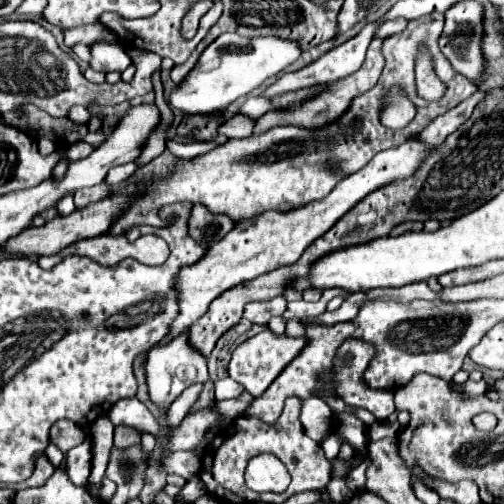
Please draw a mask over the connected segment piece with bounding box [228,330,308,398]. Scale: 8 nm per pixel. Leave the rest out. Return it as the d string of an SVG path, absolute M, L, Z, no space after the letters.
M264 330L254 338L250 338L248 342L240 344L238 350L234 350L232 362L228 366L228 374L236 382L240 382L251 395L258 398L276 379L276 376L306 348L306 344L308 344L306 336L294 338L288 334L274 334L272 330Z

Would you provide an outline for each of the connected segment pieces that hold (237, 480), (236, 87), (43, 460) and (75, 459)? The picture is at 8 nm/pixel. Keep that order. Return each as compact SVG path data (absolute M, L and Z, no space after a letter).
M290 396L285 404L286 406L280 418L278 418L278 422L274 422L274 426L266 426L266 422L258 422L258 418L246 418L246 416L240 416L238 420L234 420L234 428L232 428L234 434L228 434L226 440L220 444L220 448L216 448L216 452L214 452L214 456L212 456L212 468L210 468L210 476L212 476L212 478L202 478L202 474L200 474L200 480L204 482L204 486L206 486L206 490L208 490L210 494L218 496L220 500L230 500L230 496L228 496L226 492L222 492L222 490L238 492L240 488L244 488L244 470L246 470L246 466L248 466L248 460L254 458L254 456L258 456L258 454L262 454L262 452L272 452L274 456L278 456L278 458L286 464L286 468L288 468L288 472L290 472L290 476L292 476L292 484L288 486L286 494L282 494L282 500L290 498L290 496L296 494L296 492L320 490L320 488L324 488L324 486L328 486L328 482L330 482L330 478L332 478L332 476L330 476L330 472L332 472L332 462L324 456L324 450L322 450L322 446L320 446L318 442L314 442L312 438L306 438L304 428L302 428L300 420L298 420L298 416L300 416L300 398Z
M234 32L222 34L210 46L206 46L194 70L190 70L190 74L168 94L168 102L174 110L180 112L176 114L178 118L208 116L212 112L220 112L240 96L248 96L270 76L276 76L278 72L288 68L300 54L302 50L296 42L280 40L276 36L244 38Z
M40 456L40 458L36 460L36 470L34 470L34 474L32 474L26 482L16 484L14 488L36 488L36 486L44 486L46 480L48 480L52 474L54 474L52 462L50 462L46 456Z
M82 428L82 430L84 430L84 442L80 446L72 448L66 454L68 476L78 486L86 486L88 476L90 476L90 458L92 458L92 434L90 434L90 428Z

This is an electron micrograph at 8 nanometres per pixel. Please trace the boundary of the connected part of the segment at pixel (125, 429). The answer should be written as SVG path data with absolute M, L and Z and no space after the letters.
M118 426L114 430L114 446L118 448L128 448L128 446L134 446L140 442L140 432L136 432L134 428L130 426Z

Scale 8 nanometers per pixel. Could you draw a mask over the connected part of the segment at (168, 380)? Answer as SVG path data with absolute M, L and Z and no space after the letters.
M188 330L170 338L168 342L154 346L148 352L148 364L146 364L146 376L148 376L148 390L152 402L160 410L168 410L170 404L182 394L184 388L196 384L196 382L206 382L208 380L208 370L206 370L206 358L190 346L188 340Z

